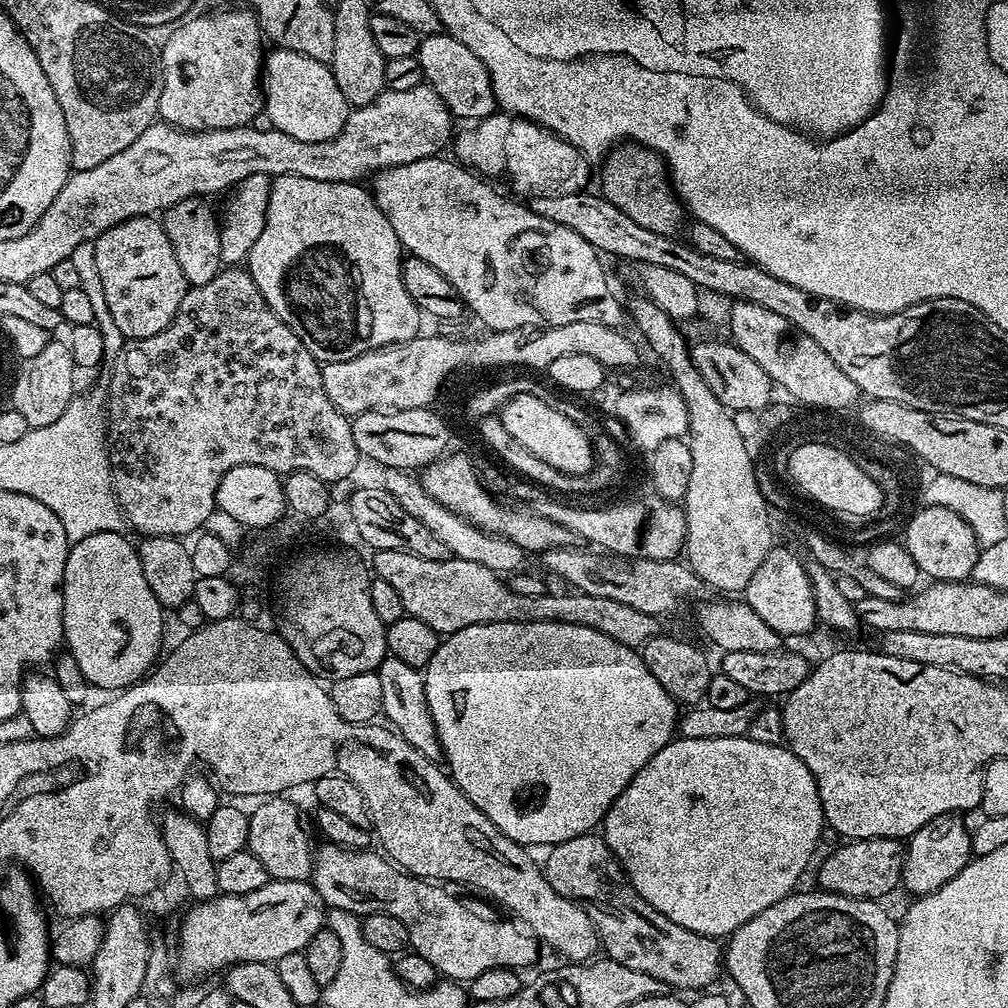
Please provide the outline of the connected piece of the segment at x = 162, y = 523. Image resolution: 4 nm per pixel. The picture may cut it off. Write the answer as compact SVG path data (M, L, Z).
M225 267L217 276L210 278L210 282L206 282L197 288L189 287L188 293L182 298L182 306L178 306L178 314L170 322L170 326L166 326L166 330L162 330L162 334L154 334L154 338L127 341L124 349L115 353L113 360L116 361L112 364L112 377L108 380L108 400L106 396L106 447L108 449L108 461L112 467L112 485L114 486L116 501L120 503L120 511L123 512L125 521L130 525L130 528L140 532L139 535L141 537L175 536L177 538L188 538L193 534L199 533L207 525L210 514L217 509L216 495L222 478L230 470L234 470L234 466L266 466L266 470L274 470L277 474L309 472L310 474L318 474L318 478L322 478L330 485L338 482L339 479L346 479L346 477L353 475L356 472L355 468L362 464L358 446L354 446L352 420L343 416L336 409L334 402L330 402L330 394L326 394L326 386L322 386L322 374L320 373L322 365L320 361L314 358L314 354L310 354L310 350L306 350L306 346L302 346L302 338L298 338L298 334L294 334L294 330L290 330L290 326L286 326L286 322L282 322L282 318L278 318L278 314L274 314L274 310L270 310L270 306L266 306L266 298L262 298L262 290L258 290L258 286L254 286L254 278L243 267Z

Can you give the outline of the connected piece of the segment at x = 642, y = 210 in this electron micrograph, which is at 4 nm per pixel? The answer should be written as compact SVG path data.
M621 142L604 157L602 167L599 191L605 200L618 206L622 214L634 218L638 226L654 230L654 234L675 237L681 231L686 220L686 209L672 187L668 165L653 148L645 148L635 142Z

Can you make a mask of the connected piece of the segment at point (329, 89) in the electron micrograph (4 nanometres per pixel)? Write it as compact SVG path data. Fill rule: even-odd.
M273 47L266 56L266 111L273 119L274 128L282 134L290 134L290 138L298 138L301 142L326 142L338 135L348 121L350 105L342 98L342 90L338 90L329 65L294 50Z

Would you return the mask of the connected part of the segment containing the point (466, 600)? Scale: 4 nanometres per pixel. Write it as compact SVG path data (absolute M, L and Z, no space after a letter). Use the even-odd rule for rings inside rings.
M382 550L373 555L370 568L382 581L390 582L390 586L402 598L402 606L407 615L418 618L418 622L426 622L435 632L451 634L466 626L478 626L490 622L566 622L576 626L590 626L590 630L598 630L598 634L606 634L606 638L614 638L614 642L622 642L622 646L643 649L646 642L653 640L661 631L661 621L650 614L642 614L642 610L634 610L634 606L626 606L626 602L614 602L614 598L598 598L585 592L564 590L559 594L545 590L542 594L514 594L511 583L504 584L499 575L486 566L478 566L478 562L466 562L449 558L431 560L418 558L418 554L410 554L402 550Z

